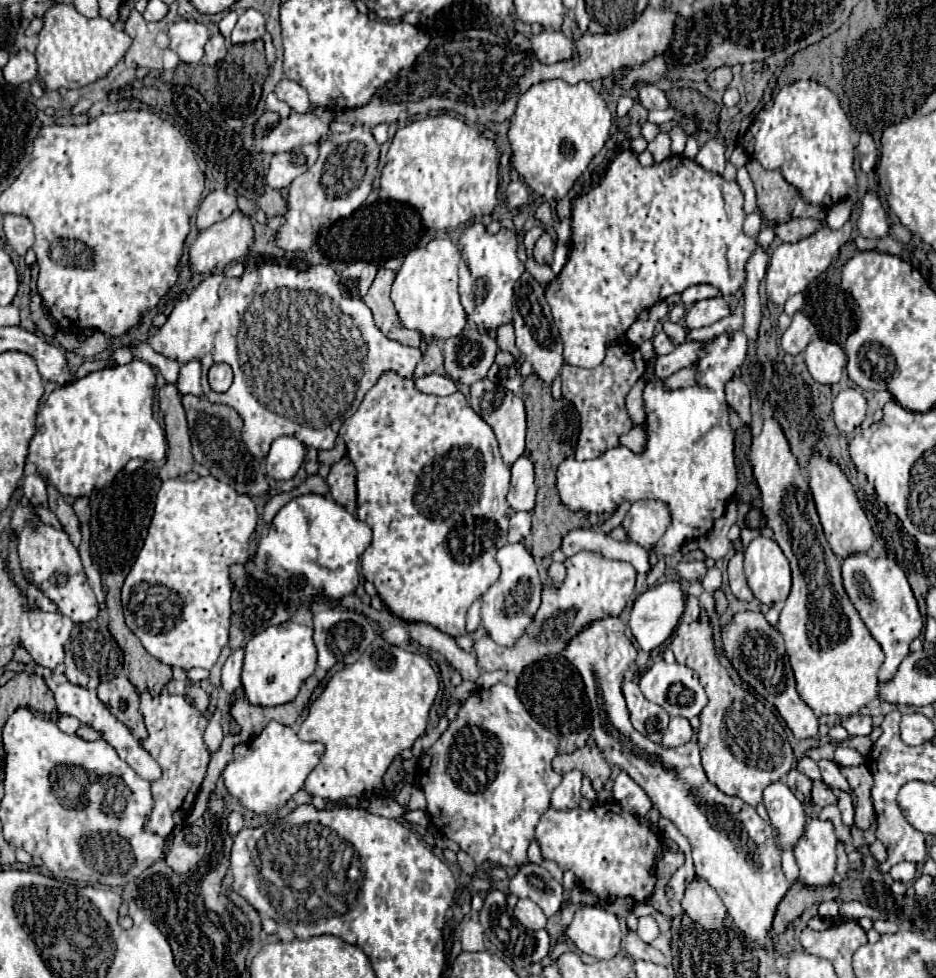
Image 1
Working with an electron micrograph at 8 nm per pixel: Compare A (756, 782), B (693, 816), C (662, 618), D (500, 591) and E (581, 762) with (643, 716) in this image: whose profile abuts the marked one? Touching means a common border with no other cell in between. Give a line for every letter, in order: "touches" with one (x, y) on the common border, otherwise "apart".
A: apart
B: touches (629, 716)
C: apart
D: apart
E: apart

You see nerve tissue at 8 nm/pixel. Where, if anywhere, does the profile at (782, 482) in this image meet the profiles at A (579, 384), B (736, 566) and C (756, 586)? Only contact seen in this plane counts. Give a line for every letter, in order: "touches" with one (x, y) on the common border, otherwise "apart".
A: apart
B: apart
C: touches (789, 567)

